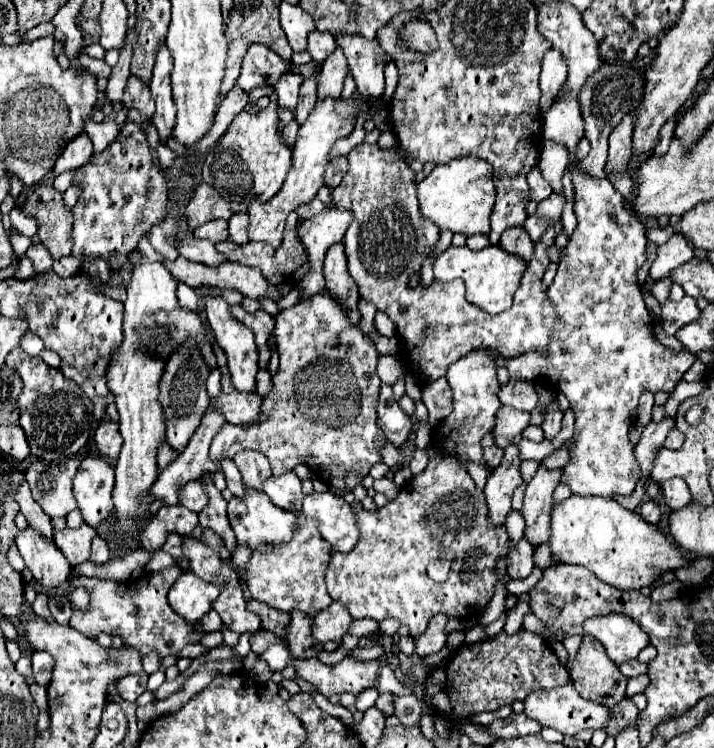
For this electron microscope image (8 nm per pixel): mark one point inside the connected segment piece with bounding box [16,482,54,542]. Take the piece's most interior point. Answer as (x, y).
(37, 520)

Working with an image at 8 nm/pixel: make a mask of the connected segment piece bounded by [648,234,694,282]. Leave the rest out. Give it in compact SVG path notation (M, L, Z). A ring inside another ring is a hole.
M674 234L668 242L664 242L662 246L658 246L656 252L656 260L652 262L648 276L656 282L664 276L670 276L672 270L676 270L678 266L686 264L690 258L694 256L688 240L682 234Z

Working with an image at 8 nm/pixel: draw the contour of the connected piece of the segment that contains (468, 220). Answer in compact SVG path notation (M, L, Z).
M458 158L448 164L440 164L418 184L422 216L432 220L440 230L452 230L464 236L490 232L494 198L496 188L492 182L492 166L480 158Z

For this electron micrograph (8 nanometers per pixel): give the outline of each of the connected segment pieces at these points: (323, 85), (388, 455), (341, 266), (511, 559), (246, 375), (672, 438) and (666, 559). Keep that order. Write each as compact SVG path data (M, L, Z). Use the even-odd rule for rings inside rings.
M336 48L324 62L322 72L318 76L317 100L322 101L327 97L341 97L342 84L348 74L346 56L340 48Z
M388 442L386 448L382 450L382 460L384 460L384 464L390 466L390 468L394 468L394 466L398 464L398 450L396 450L390 442Z
M336 244L330 248L330 252L324 258L324 280L326 290L332 298L338 298L344 306L344 312L352 324L360 322L358 314L358 288L354 288L354 280L350 280L350 274L346 272L346 256L344 246Z
M520 538L520 542L508 552L506 572L512 580L524 580L532 572L534 568L532 554L534 554L534 546L526 538Z
M208 296L206 298L206 318L208 318L208 324L214 332L214 340L226 352L228 370L230 370L234 390L256 392L256 374L260 368L258 368L258 350L254 344L254 334L244 324L238 324L238 320L234 320L230 316L230 304L226 304L220 296Z
M678 428L670 430L668 436L666 436L666 442L664 442L664 448L678 450L678 448L682 448L682 444L684 444L684 434L682 434Z
M570 496L552 508L552 552L566 564L586 566L598 580L618 590L652 588L664 572L686 566L684 554L658 526L646 524L636 512L624 510L612 498Z

